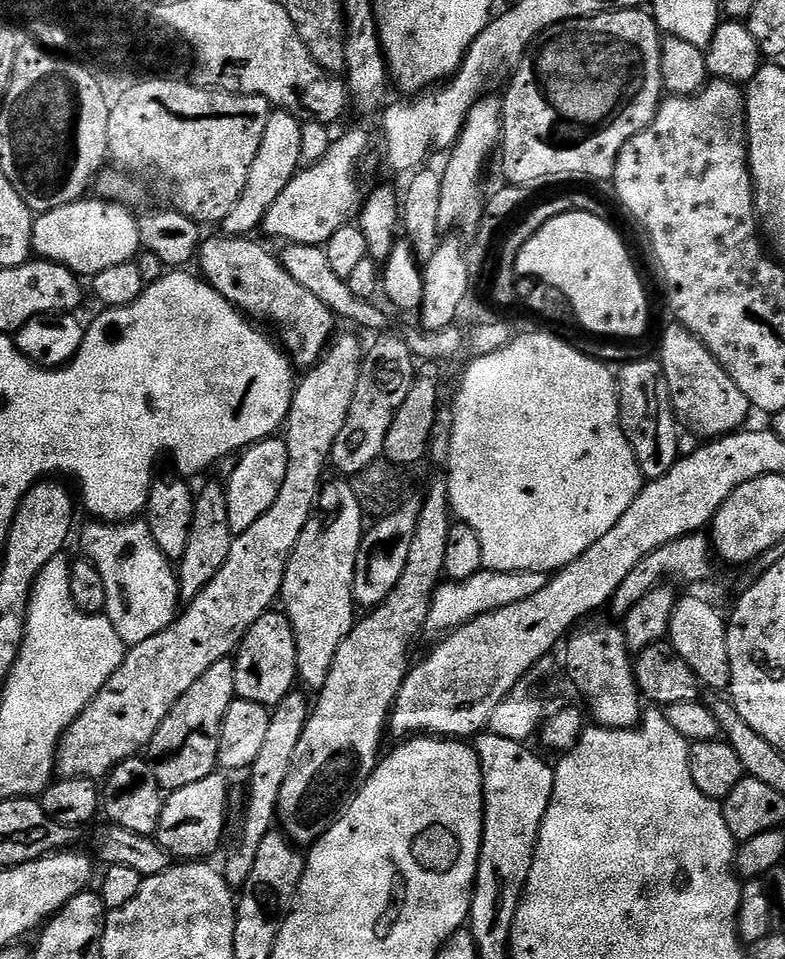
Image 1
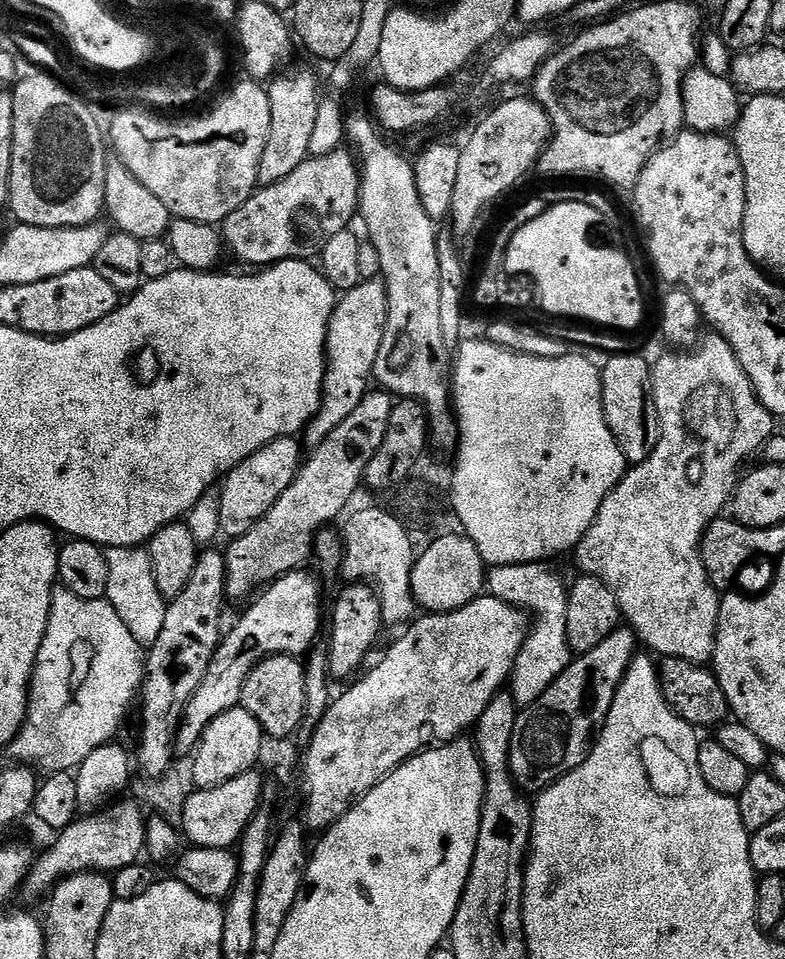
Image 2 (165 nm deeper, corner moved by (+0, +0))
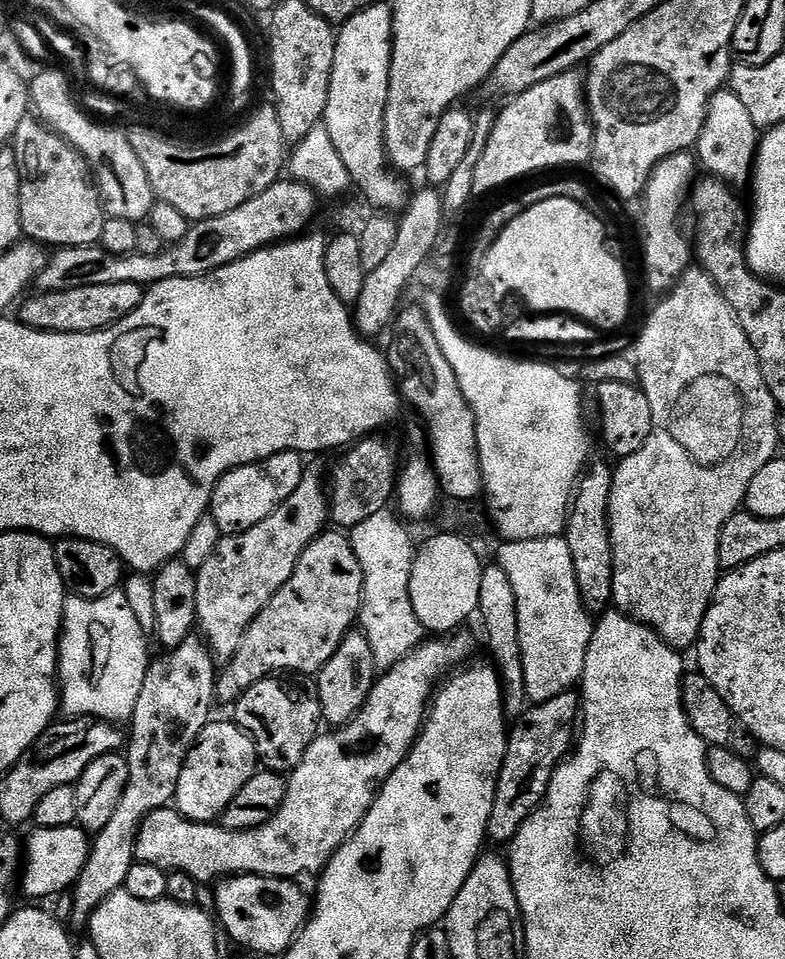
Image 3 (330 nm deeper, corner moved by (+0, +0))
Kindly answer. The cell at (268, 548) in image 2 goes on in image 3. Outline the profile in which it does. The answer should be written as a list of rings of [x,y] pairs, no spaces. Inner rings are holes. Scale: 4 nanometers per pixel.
[[[312,466],[305,467],[302,482],[298,482],[298,490],[270,514],[270,518],[262,518],[258,526],[246,530],[237,536],[225,536],[217,544],[210,558],[206,559],[204,565],[196,572],[196,585],[198,586],[198,610],[196,618],[198,621],[198,632],[213,657],[217,661],[227,662],[231,656],[238,654],[238,646],[242,646],[242,638],[246,638],[246,630],[258,614],[290,582],[290,574],[298,566],[298,558],[320,537],[321,532],[329,527],[330,517],[328,515],[328,492],[326,491],[326,480],[320,477],[320,472]]]

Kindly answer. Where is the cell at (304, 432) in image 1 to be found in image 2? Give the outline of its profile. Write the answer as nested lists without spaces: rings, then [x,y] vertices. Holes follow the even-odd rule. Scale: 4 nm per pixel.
[[[383,279],[361,280],[354,290],[343,293],[332,311],[326,334],[326,367],[324,369],[324,397],[318,414],[302,433],[302,440],[309,449],[316,449],[350,414],[354,414],[358,402],[367,396],[374,384],[378,362],[378,350],[382,350],[382,338],[386,334],[388,295]]]

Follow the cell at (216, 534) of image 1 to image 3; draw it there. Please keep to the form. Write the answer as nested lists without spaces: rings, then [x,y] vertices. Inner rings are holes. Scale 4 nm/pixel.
[[[189,638],[180,643],[177,648],[165,651],[151,661],[146,674],[146,682],[142,682],[142,694],[138,694],[138,706],[134,706],[134,714],[130,721],[130,735],[126,740],[126,759],[128,762],[128,781],[126,790],[122,790],[122,798],[118,802],[118,810],[110,817],[110,822],[95,833],[92,849],[88,855],[86,866],[74,887],[72,896],[72,920],[80,926],[87,925],[88,919],[110,898],[110,894],[121,891],[126,882],[126,874],[130,874],[130,866],[137,863],[136,839],[140,827],[146,817],[154,810],[167,808],[175,801],[178,790],[178,778],[182,774],[182,766],[188,757],[188,751],[202,734],[202,730],[213,719],[212,704],[217,703],[216,678],[218,664],[208,645],[200,638]]]

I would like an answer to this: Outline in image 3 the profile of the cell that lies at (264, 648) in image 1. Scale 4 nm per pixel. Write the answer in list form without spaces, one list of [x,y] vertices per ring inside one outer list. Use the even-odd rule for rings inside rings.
[[[269,678],[250,686],[242,698],[238,698],[234,705],[234,723],[249,736],[256,747],[256,755],[264,760],[269,769],[281,774],[290,774],[302,762],[306,750],[316,741],[316,737],[322,728],[320,714],[320,699],[315,687],[311,683],[303,684],[300,678]]]

